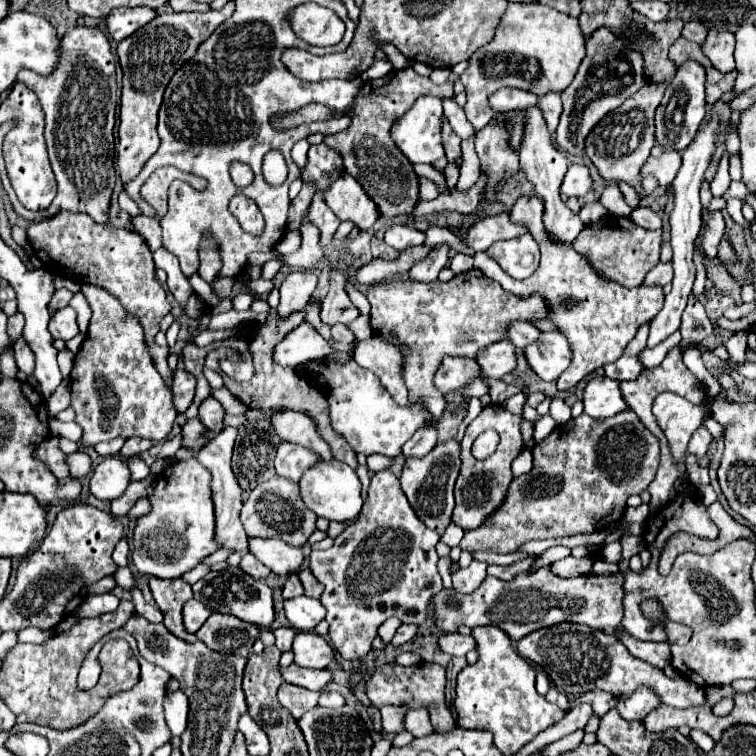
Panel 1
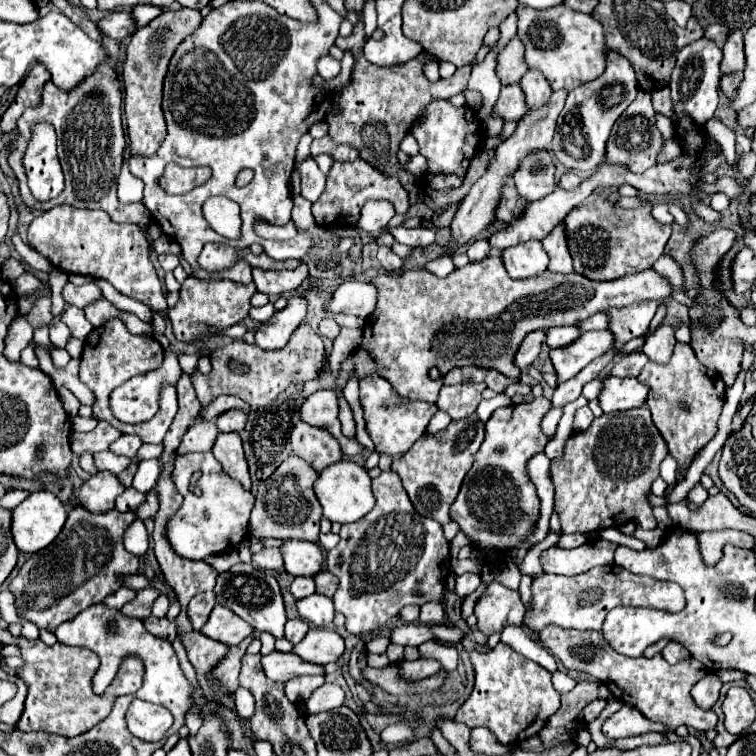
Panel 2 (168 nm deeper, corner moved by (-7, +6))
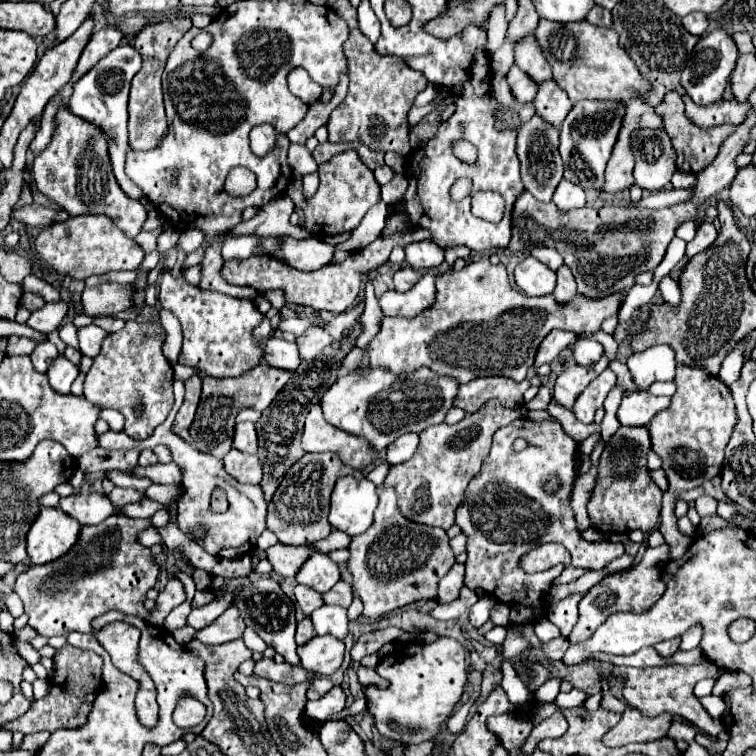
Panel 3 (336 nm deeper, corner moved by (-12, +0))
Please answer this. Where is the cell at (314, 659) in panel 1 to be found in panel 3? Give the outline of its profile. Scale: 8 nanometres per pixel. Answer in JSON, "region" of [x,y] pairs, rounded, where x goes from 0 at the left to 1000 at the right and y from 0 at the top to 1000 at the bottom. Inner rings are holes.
{"region":[[[415,841],[410,849],[394,854],[399,884],[421,892],[439,894],[455,870],[455,849],[439,841]]]}

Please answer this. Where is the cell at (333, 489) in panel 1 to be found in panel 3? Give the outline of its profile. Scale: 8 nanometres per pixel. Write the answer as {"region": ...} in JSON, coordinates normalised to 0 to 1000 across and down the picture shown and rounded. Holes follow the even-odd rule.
{"region":[[[455,630],[455,632],[447,632],[442,643],[434,688],[444,701],[458,704],[460,709],[474,709],[481,701],[487,701],[487,696],[492,693],[492,680],[497,669],[500,669],[500,651],[497,651],[497,643],[487,632],[471,635],[466,630]]]}

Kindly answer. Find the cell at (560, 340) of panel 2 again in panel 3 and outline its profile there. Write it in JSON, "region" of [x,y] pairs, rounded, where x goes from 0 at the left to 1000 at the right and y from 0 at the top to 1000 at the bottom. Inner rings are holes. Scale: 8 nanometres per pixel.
{"region":[[[762,450],[757,455],[757,463],[759,463],[762,479],[770,484],[786,484],[799,468],[796,455],[791,455],[788,450]]]}

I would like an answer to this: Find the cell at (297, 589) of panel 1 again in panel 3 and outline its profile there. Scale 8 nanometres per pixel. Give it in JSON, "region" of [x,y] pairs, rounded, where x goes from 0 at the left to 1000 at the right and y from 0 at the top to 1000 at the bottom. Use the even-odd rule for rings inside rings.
{"region":[[[399,772],[392,775],[392,794],[394,794],[394,799],[397,799],[397,804],[402,807],[405,815],[410,815],[418,804],[423,804],[429,799],[426,788],[418,780],[413,780],[407,775],[399,775]]]}

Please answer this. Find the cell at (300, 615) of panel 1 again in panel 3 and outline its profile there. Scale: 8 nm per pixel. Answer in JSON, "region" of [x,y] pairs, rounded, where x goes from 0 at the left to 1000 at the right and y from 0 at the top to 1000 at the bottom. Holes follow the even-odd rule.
{"region":[[[423,802],[421,807],[413,810],[413,823],[415,823],[415,831],[423,841],[429,839],[437,839],[447,847],[455,847],[460,841],[460,815],[458,815],[458,804],[452,802]]]}

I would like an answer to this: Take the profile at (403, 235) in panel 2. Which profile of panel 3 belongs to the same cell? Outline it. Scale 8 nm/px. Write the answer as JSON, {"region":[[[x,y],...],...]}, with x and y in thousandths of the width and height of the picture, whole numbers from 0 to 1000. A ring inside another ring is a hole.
{"region":[[[566,317],[548,320],[545,325],[537,325],[537,347],[550,357],[577,354],[587,347],[587,333],[577,331],[577,325],[571,325]]]}

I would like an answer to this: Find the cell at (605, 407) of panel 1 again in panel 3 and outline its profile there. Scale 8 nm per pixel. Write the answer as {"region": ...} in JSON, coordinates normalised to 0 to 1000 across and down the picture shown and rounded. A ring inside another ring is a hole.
{"region":[[[828,519],[817,540],[817,556],[823,563],[857,563],[860,556],[884,537],[884,524],[862,524],[857,519]]]}

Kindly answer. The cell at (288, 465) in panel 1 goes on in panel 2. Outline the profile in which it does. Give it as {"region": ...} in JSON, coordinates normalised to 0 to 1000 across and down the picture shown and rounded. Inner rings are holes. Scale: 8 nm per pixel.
{"region":[[[393,558],[385,566],[385,593],[388,601],[409,611],[417,624],[425,624],[435,614],[443,614],[448,606],[454,606],[454,598],[446,587],[446,582],[427,566],[417,566],[401,558]]]}

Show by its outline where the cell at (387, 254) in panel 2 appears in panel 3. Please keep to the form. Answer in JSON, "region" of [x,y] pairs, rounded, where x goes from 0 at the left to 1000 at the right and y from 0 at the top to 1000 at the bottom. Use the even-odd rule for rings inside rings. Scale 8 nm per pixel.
{"region":[[[537,352],[537,354],[529,354],[524,362],[521,362],[521,384],[524,386],[537,386],[542,384],[553,370],[556,370],[558,360],[550,360],[548,354]]]}

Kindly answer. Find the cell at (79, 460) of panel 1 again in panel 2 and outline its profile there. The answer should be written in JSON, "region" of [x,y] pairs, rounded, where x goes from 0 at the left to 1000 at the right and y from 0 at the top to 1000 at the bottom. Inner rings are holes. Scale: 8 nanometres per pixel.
{"region":[[[139,595],[139,598],[126,598],[123,601],[123,611],[126,611],[128,622],[144,622],[144,624],[157,627],[157,624],[163,624],[171,616],[173,606],[155,603],[147,595]]]}

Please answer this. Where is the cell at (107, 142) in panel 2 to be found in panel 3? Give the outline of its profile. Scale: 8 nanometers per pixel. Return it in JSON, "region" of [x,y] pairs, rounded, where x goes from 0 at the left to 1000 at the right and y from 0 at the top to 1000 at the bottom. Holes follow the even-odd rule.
{"region":[[[85,146],[79,151],[79,167],[74,167],[74,177],[63,196],[48,206],[42,217],[42,230],[48,249],[69,262],[77,272],[82,272],[93,286],[106,283],[135,283],[143,286],[169,315],[177,315],[193,288],[193,275],[172,265],[159,246],[153,246],[153,235],[148,235],[148,220],[143,214],[143,183],[132,180],[130,172],[122,172],[116,161]]]}

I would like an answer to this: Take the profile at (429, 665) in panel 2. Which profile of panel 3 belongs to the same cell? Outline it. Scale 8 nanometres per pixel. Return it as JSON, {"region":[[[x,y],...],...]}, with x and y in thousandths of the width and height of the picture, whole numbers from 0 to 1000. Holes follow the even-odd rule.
{"region":[[[579,841],[574,849],[537,849],[526,852],[513,868],[503,873],[497,889],[516,899],[511,913],[497,907],[481,907],[479,915],[484,921],[484,937],[495,950],[495,960],[500,968],[529,984],[556,984],[563,979],[574,979],[582,960],[595,950],[601,934],[611,923],[616,907],[616,860],[608,849],[593,841]],[[513,952],[524,952],[534,960],[558,960],[550,971],[526,971],[513,963]]]}

